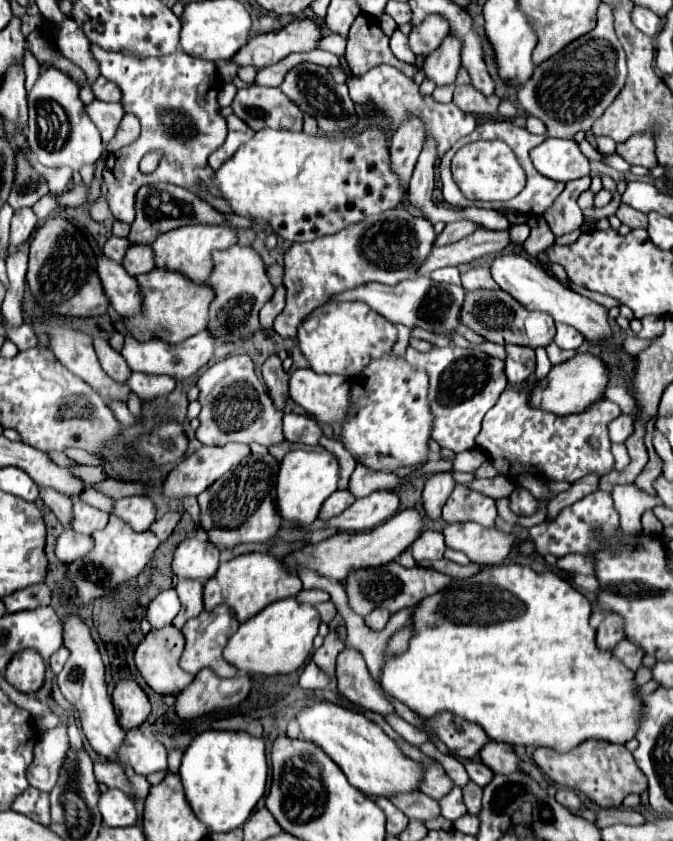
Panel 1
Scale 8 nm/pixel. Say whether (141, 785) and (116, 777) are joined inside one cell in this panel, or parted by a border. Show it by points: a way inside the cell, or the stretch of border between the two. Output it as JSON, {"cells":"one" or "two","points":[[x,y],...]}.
{"cells":"two","points":[[124,767],[124,770],[126,771],[128,778],[131,779],[131,783],[133,786],[133,794],[131,795]]}

